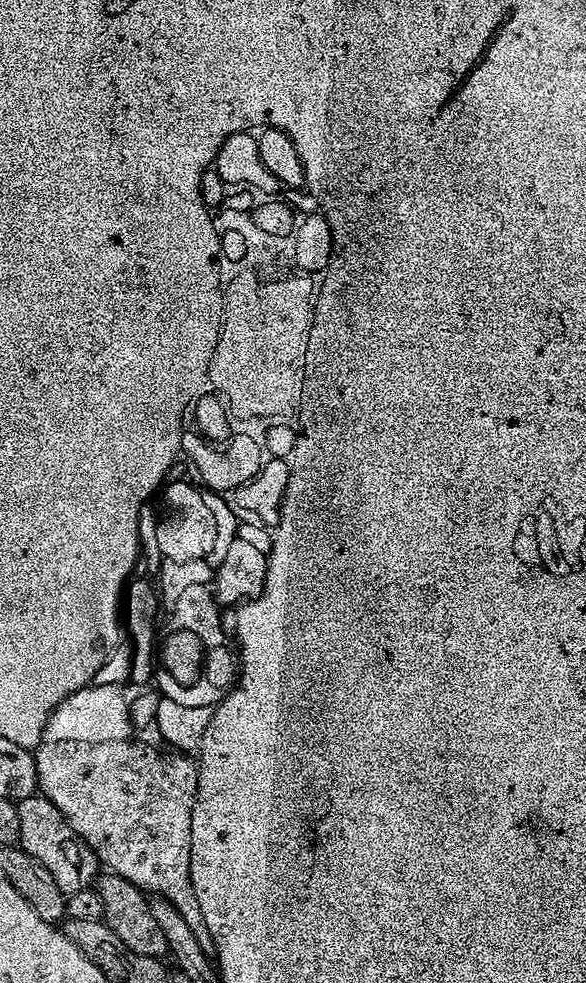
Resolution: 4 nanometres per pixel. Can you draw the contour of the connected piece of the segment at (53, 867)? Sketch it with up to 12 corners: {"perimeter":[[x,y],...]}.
{"perimeter":[[45,796],[16,804],[19,843],[64,893],[97,879],[90,846]]}

